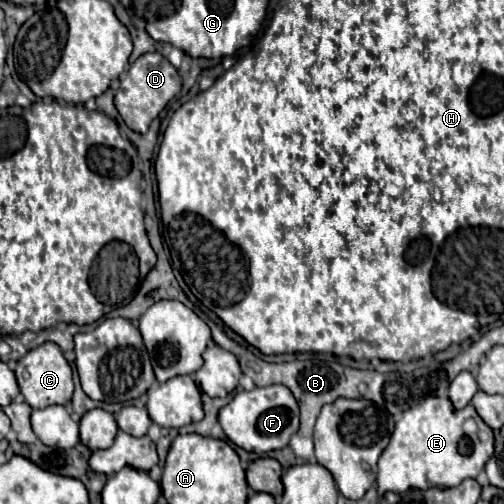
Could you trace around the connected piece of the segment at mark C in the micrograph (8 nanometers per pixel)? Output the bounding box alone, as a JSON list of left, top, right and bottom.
[16,342,74,408]

